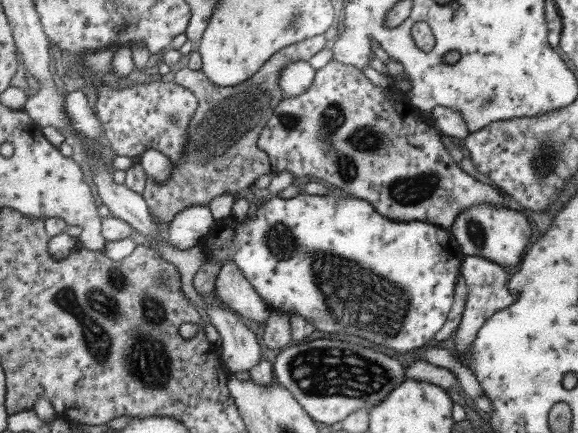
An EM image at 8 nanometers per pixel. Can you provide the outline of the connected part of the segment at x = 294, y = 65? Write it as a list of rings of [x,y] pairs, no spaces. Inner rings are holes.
[[[292,61],[282,71],[280,86],[286,97],[295,97],[307,92],[316,78],[317,70],[307,61]]]

